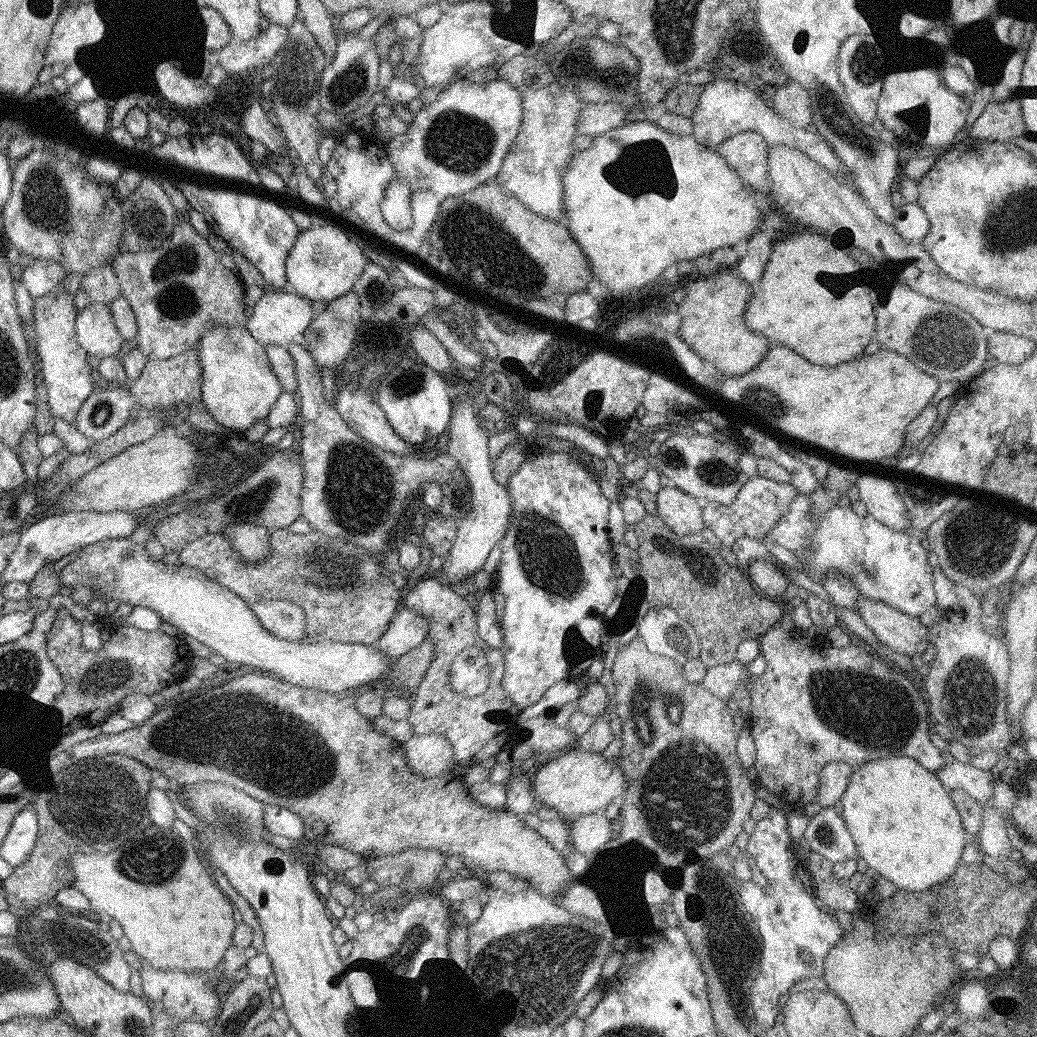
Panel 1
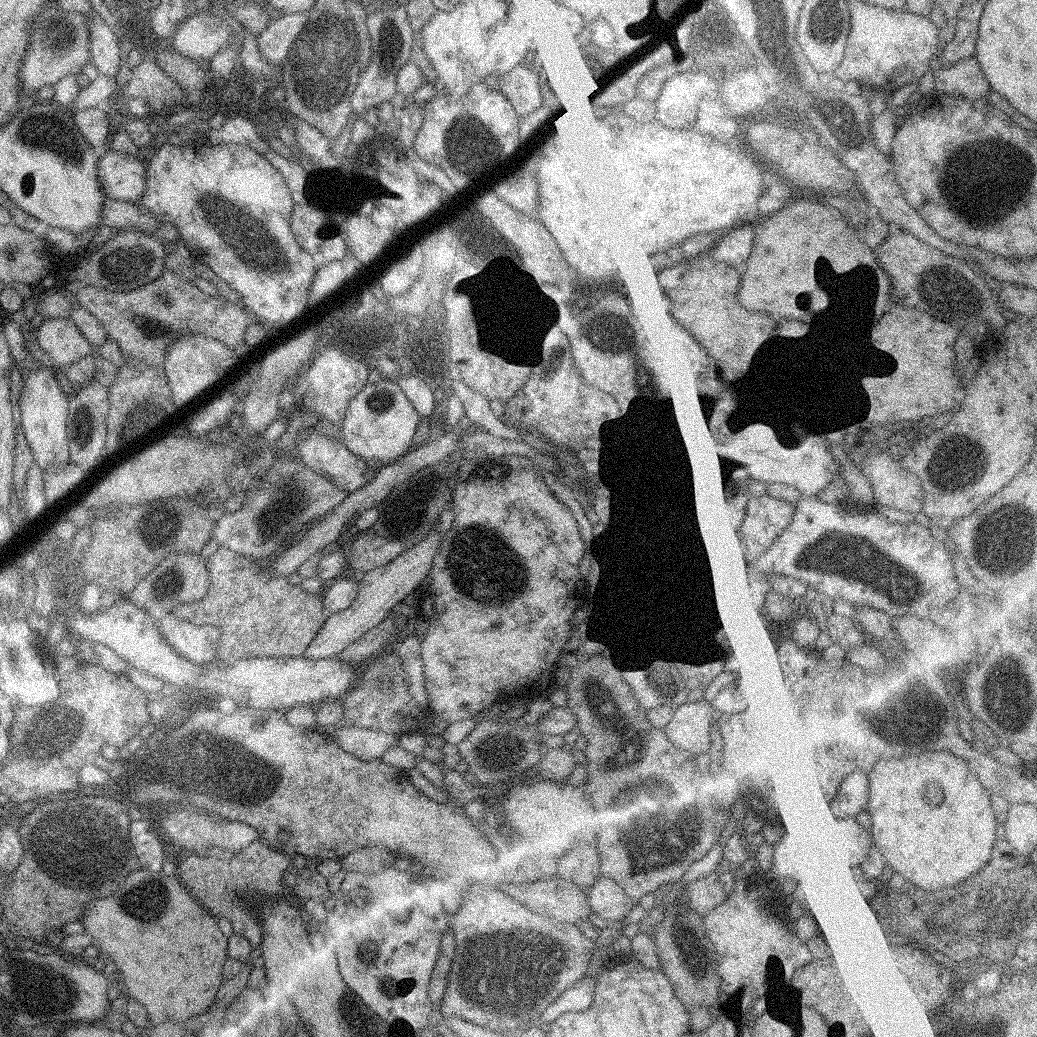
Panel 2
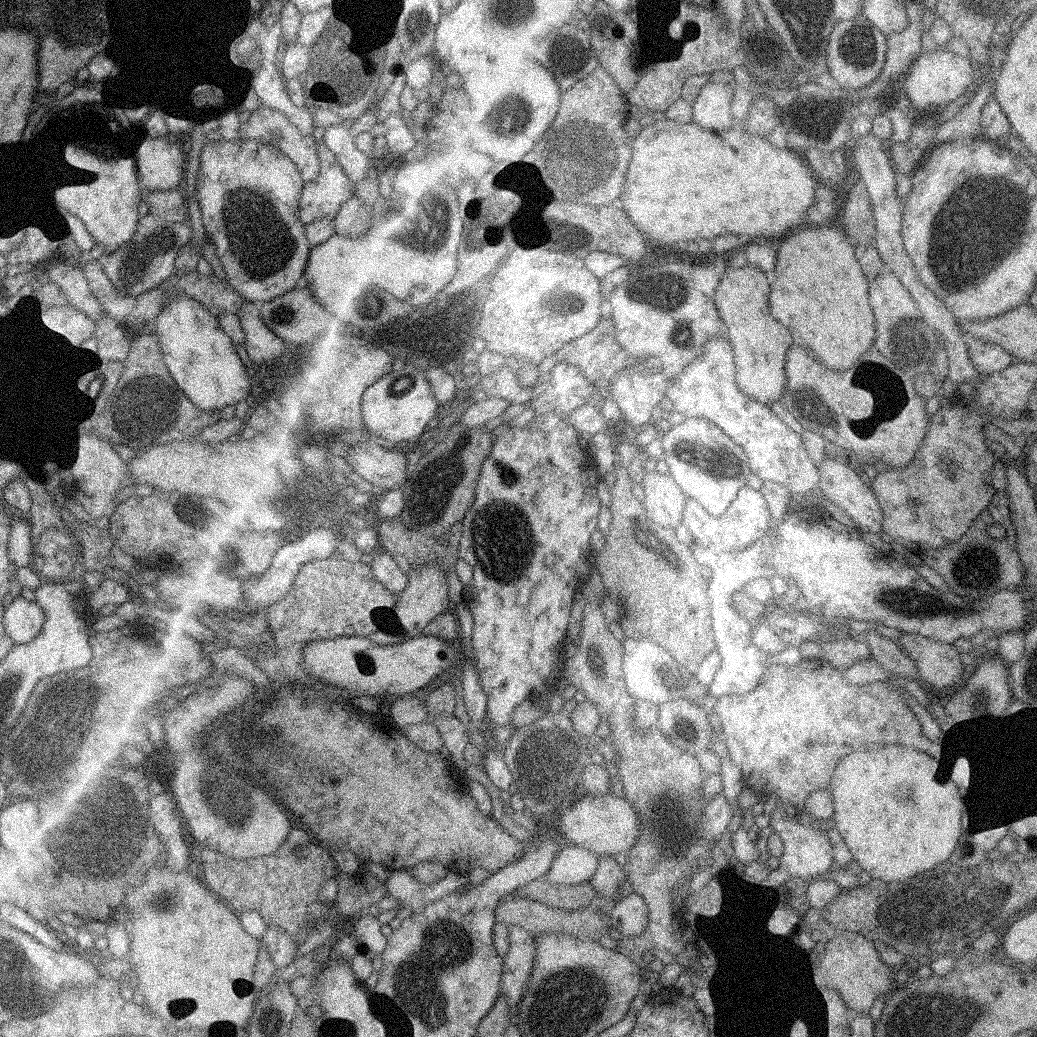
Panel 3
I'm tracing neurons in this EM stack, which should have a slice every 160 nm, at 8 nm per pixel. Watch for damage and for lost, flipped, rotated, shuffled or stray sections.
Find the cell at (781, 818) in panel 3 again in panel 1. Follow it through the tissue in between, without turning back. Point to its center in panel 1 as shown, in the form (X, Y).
(829, 834)

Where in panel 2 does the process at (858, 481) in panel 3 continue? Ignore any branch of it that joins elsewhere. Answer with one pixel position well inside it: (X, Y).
(895, 488)

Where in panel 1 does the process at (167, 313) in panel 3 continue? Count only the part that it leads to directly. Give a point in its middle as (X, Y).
(239, 387)

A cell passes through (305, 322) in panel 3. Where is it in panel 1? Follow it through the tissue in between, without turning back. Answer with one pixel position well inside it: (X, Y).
(280, 319)

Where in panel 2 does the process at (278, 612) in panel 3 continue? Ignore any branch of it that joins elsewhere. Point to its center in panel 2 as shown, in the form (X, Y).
(260, 621)

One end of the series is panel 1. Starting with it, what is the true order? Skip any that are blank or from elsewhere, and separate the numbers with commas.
1, 2, 3

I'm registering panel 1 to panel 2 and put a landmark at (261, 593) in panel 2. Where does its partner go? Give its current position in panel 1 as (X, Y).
(340, 573)

